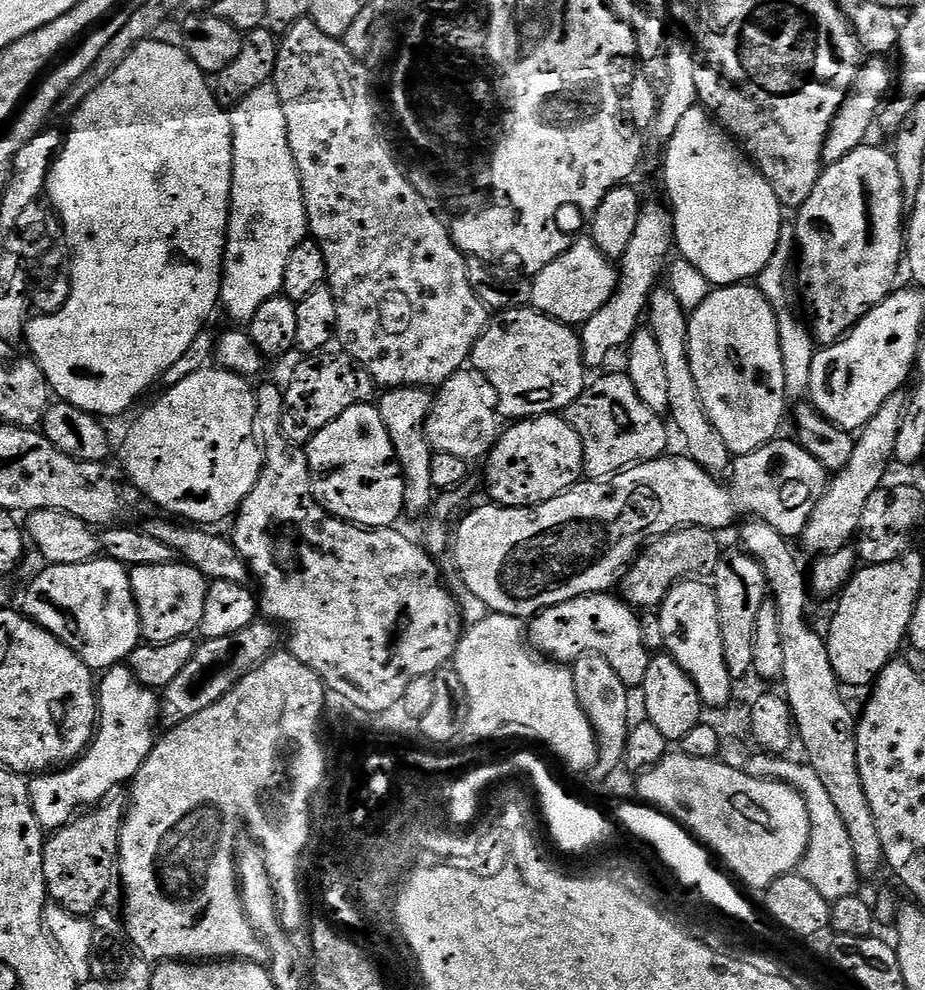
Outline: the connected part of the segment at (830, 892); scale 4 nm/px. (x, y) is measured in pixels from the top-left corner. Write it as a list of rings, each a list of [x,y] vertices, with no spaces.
[[[754,752],[746,773],[750,777],[758,777],[761,780],[778,780],[783,784],[788,784],[803,797],[808,803],[811,834],[806,854],[800,861],[799,875],[804,876],[806,882],[810,882],[810,886],[814,886],[814,890],[818,890],[818,894],[822,894],[829,902],[853,896],[859,891],[858,884],[861,884],[862,880],[857,874],[850,834],[846,831],[842,816],[834,806],[834,802],[830,800],[830,794],[826,794],[826,786],[822,786],[822,780],[817,772],[805,761],[796,762],[789,758],[765,752]]]

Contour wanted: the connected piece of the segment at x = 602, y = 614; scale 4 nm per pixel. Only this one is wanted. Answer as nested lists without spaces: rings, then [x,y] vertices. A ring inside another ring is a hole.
[[[611,591],[595,592],[550,606],[531,617],[526,635],[531,647],[541,657],[565,666],[589,654],[606,658],[606,662],[618,670],[618,678],[622,678],[625,686],[636,690],[643,685],[652,656],[643,638],[637,609],[619,595],[612,595],[616,594]]]

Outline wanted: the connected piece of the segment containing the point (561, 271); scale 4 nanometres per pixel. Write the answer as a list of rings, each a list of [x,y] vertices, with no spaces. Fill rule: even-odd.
[[[591,238],[573,239],[571,246],[562,253],[550,266],[535,273],[531,281],[531,307],[537,312],[545,312],[550,318],[561,320],[569,326],[583,326],[616,292],[618,268],[613,261],[598,250]]]

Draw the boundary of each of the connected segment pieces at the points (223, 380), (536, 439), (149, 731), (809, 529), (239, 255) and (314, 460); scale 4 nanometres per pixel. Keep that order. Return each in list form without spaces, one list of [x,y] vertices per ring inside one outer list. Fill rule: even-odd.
[[[209,366],[190,374],[190,378],[182,378],[182,382],[165,387],[164,393],[133,422],[124,436],[124,449],[120,456],[124,459],[123,471],[126,473],[132,485],[141,494],[145,501],[153,500],[160,508],[165,508],[167,515],[172,518],[179,518],[184,522],[191,522],[196,526],[216,526],[219,520],[235,517],[236,511],[240,508],[242,501],[248,497],[250,490],[254,490],[254,482],[258,482],[260,471],[264,465],[264,449],[262,441],[256,431],[256,393],[253,385],[245,377],[227,372],[219,366]]]
[[[563,415],[534,416],[509,425],[501,431],[483,465],[487,499],[491,503],[505,510],[535,508],[567,488],[573,488],[585,475],[582,438],[578,438]]]
[[[128,666],[109,668],[101,676],[104,677],[98,680],[98,731],[87,752],[59,770],[37,774],[28,780],[30,806],[34,806],[34,818],[38,818],[45,833],[57,832],[81,809],[104,803],[119,784],[127,785],[138,774],[158,739],[158,732],[152,729],[157,727],[160,715],[157,693],[138,682]]]
[[[903,391],[895,392],[890,398],[886,398],[882,410],[878,410],[878,414],[874,414],[874,418],[870,418],[870,422],[866,422],[866,426],[860,429],[856,436],[854,455],[850,462],[846,462],[842,471],[831,477],[827,491],[804,528],[802,543],[814,556],[827,555],[839,548],[849,547],[861,531],[866,502],[885,483],[884,475],[887,474],[888,467],[894,464],[898,430],[902,430],[908,402],[909,397]]]
[[[271,83],[258,86],[254,94],[248,99],[240,101],[230,112],[232,118],[232,210],[230,213],[230,243],[224,248],[224,274],[222,284],[222,308],[232,316],[251,318],[256,313],[256,308],[262,306],[266,298],[270,298],[281,291],[284,275],[286,274],[286,258],[294,251],[294,246],[306,238],[306,217],[304,215],[304,195],[302,186],[296,174],[296,163],[288,151],[288,135],[286,134],[286,114],[282,114],[278,94]]]
[[[375,403],[350,406],[350,410],[346,410],[346,414],[338,414],[338,418],[334,418],[334,422],[330,422],[330,426],[318,430],[318,434],[312,436],[306,445],[306,451],[308,454],[308,469],[312,475],[312,497],[331,516],[336,516],[339,520],[346,520],[349,524],[358,524],[361,528],[367,529],[391,528],[397,523],[396,519],[402,516],[404,512],[404,475],[400,473],[400,463],[394,454],[394,444],[390,442],[390,434],[386,434],[386,422],[382,422],[382,414]]]

